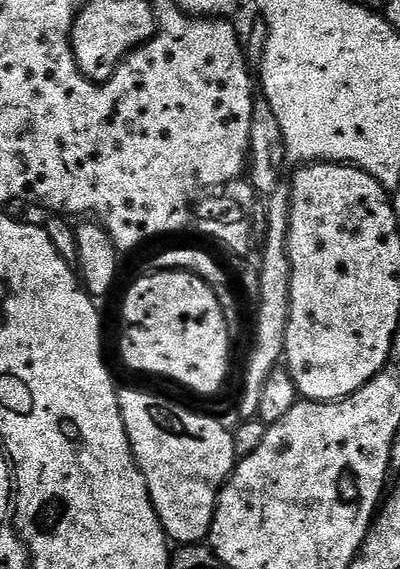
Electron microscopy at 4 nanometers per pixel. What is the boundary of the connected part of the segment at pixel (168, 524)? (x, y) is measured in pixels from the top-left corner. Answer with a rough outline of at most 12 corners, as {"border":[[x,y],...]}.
{"border":[[119,390],[169,542],[209,540],[238,464],[230,429]]}

